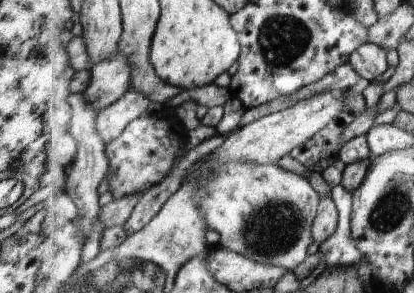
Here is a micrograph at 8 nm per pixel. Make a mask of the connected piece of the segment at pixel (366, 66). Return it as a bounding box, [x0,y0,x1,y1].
[350,44,388,81]

